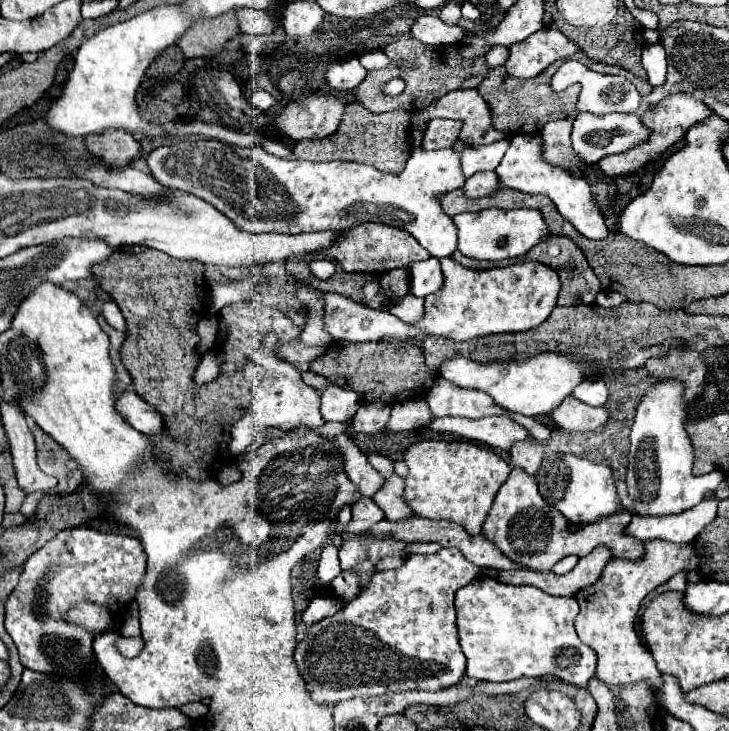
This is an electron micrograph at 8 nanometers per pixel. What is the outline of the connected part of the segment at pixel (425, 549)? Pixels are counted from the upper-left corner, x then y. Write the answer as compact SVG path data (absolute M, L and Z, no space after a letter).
M410 543L408 545L408 553L436 553L438 549L442 549L440 543Z

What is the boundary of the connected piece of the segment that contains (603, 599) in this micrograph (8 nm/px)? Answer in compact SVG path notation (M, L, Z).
M646 541L646 555L640 561L628 559L610 559L602 577L578 591L576 599L580 603L580 613L576 617L578 637L598 653L596 679L606 685L630 685L646 683L654 691L656 709L664 709L660 687L662 675L652 659L652 653L640 643L634 621L640 609L642 599L652 593L656 587L666 583L678 571L690 571L698 567L698 555L690 545L674 545L668 541Z

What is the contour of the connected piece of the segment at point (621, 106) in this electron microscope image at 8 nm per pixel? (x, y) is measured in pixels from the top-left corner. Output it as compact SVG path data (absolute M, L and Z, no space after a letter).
M574 59L562 63L558 75L572 75L572 79L576 79L582 85L578 111L604 115L604 113L634 113L640 107L638 89L624 77L594 73Z

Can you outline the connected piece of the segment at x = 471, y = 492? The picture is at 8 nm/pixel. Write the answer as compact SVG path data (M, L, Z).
M418 441L406 447L404 463L408 465L404 501L412 509L412 513L434 521L446 519L458 523L470 535L478 535L482 531L482 523L492 507L492 501L512 471L512 467L504 459L500 459L492 449L474 445L470 441Z

